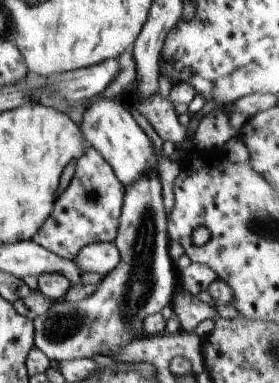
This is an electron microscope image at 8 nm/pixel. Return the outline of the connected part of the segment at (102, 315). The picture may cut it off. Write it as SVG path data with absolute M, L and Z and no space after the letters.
M158 170L149 172L147 176L139 178L131 186L124 187L124 200L120 218L120 225L114 243L120 252L119 264L106 274L97 284L97 288L87 298L79 301L53 301L51 308L33 320L35 328L34 346L43 351L50 361L67 362L93 358L95 356L110 357L123 346L133 340L139 340L144 335L144 320L147 316L160 313L165 306L171 305L176 290L177 274L175 261L169 256L170 239L167 234L167 217L163 202L162 183Z

